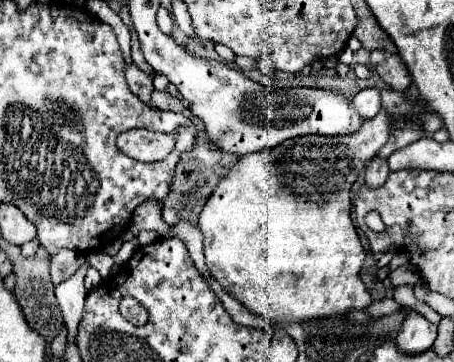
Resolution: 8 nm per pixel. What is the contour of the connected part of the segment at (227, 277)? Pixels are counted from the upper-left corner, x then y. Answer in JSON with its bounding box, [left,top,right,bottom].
[199,109,391,325]

